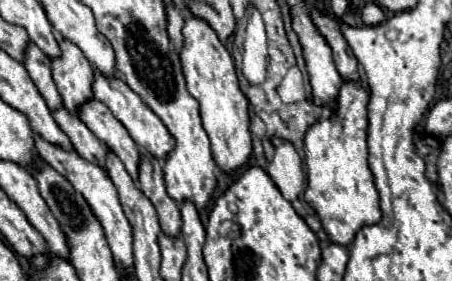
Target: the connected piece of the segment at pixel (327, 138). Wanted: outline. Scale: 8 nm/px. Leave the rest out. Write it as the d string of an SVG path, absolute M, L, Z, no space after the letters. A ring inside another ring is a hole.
M342 84L340 94L338 94L338 104L332 110L330 118L320 120L312 128L308 128L306 140L304 140L306 178L308 178L304 200L316 210L330 242L340 244L340 246L350 246L360 228L378 224L382 218L382 212L378 206L378 192L372 180L372 172L368 168L368 144L366 144L368 108L366 106L368 106L368 90L362 84L360 88L352 88L352 84Z

